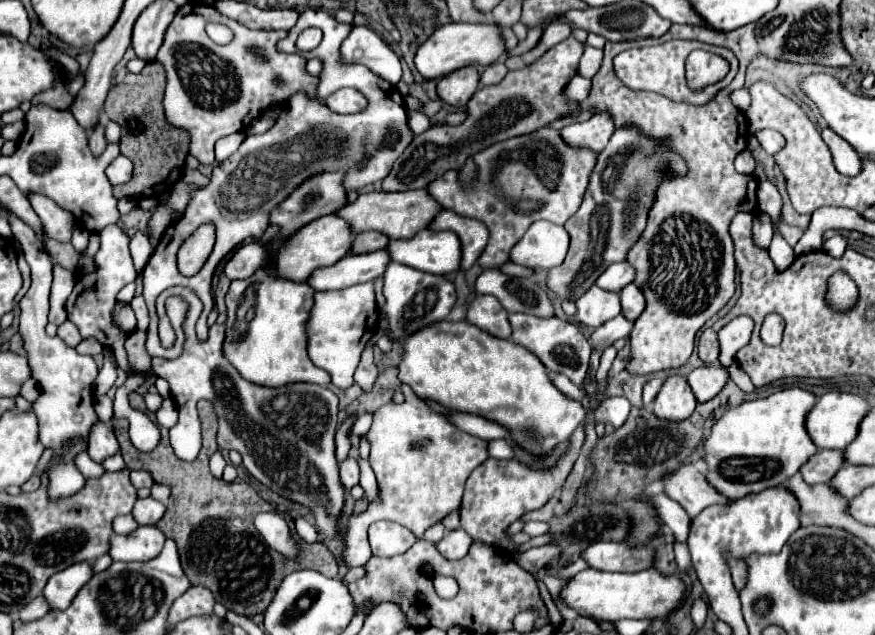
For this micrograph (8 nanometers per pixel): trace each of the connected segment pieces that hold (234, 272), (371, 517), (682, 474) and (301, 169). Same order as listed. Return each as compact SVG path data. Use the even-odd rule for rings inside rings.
M247 243L239 247L233 257L225 265L225 275L229 279L245 279L255 273L259 265L263 265L265 249L263 243Z
M401 385L401 391L405 395L405 401L401 405L383 405L373 413L373 425L367 433L367 439L371 443L371 455L369 463L377 475L377 485L379 485L379 495L375 501L369 503L365 513L353 513L347 523L347 531L343 535L343 551L341 559L343 563L351 567L364 566L372 556L372 551L368 541L368 529L371 523L379 520L397 521L403 527L411 529L415 537L423 537L423 533L435 525L441 523L445 515L461 507L461 497L463 497L463 487L471 471L481 465L489 453L487 453L487 441L485 439L475 439L469 433L461 433L443 413L431 411L427 403L423 403L417 395L413 395L409 385Z
M681 465L673 473L665 475L663 483L665 493L677 501L691 519L705 507L731 503L731 499L719 495L719 491L715 491L715 487L711 487L711 483L707 483L707 479L693 465Z
M305 9L295 27L289 31L287 39L281 39L277 43L277 49L281 53L301 53L295 45L297 35L307 29L307 27L319 27L323 31L323 41L317 49L303 53L303 57L321 57L323 59L323 73L321 83L319 83L319 99L329 97L331 93L339 91L341 87L353 87L357 91L363 91L369 105L365 107L365 111L353 113L353 115L339 115L329 111L321 101L317 99L307 99L307 95L293 95L291 101L285 105L283 115L277 117L277 123L273 125L271 131L263 133L263 135L253 135L247 137L241 147L237 149L237 153L233 157L229 157L227 161L223 161L221 165L217 165L213 169L211 175L211 183L203 189L197 189L191 193L191 199L187 203L187 209L183 213L183 217L175 223L171 223L167 227L167 231L163 233L159 245L155 247L151 259L147 261L145 269L143 269L143 297L147 301L149 307L149 315L151 315L151 325L147 329L147 351L151 357L165 357L165 359L175 359L183 351L185 342L185 333L183 333L183 323L187 317L187 309L189 303L181 297L169 297L167 299L167 315L171 319L171 325L176 335L176 341L171 349L161 347L159 335L157 335L157 325L159 322L157 313L155 313L155 299L159 297L161 291L165 291L167 287L173 285L185 285L191 287L197 297L203 301L205 309L201 319L197 321L197 337L199 339L207 339L209 327L207 327L207 315L213 309L213 295L211 295L211 283L213 283L213 273L217 269L217 265L221 263L221 259L233 251L237 245L241 245L243 241L259 241L269 225L269 213L299 185L303 183L303 179L307 179L311 173L315 175L317 171L337 171L343 169L347 173L345 179L345 187L351 189L361 189L369 183L381 181L389 175L395 159L405 151L405 147L411 143L413 133L407 127L407 113L405 113L405 101L399 93L397 87L393 87L391 83L387 83L385 79L379 79L377 75L373 75L367 67L355 63L343 63L341 55L339 55L339 47L345 41L345 37L349 35L353 25L345 25L335 21L335 17L331 17L327 11L321 9ZM389 131L395 131L399 135L399 139L393 145L387 145L385 137ZM369 157L367 167L361 171L355 165L363 159ZM205 223L213 223L215 231L217 231L217 241L213 247L211 257L207 259L207 263L203 265L203 269L195 275L195 277L183 277L177 269L177 249L179 245L193 235L193 231Z

